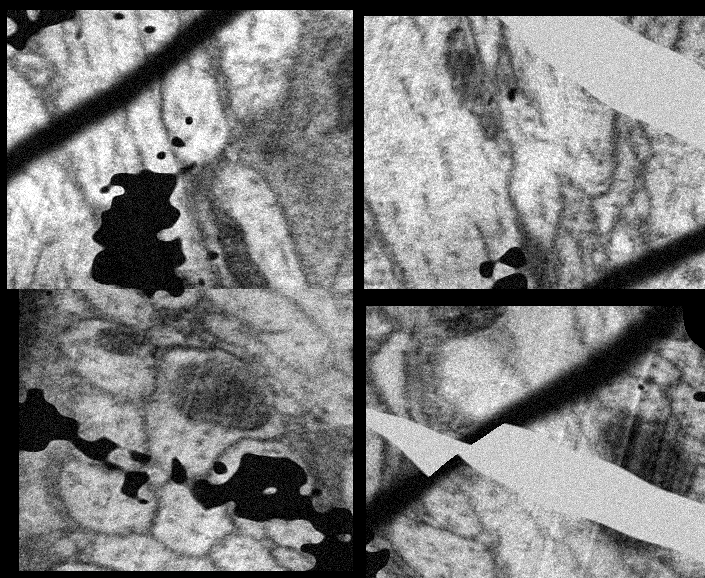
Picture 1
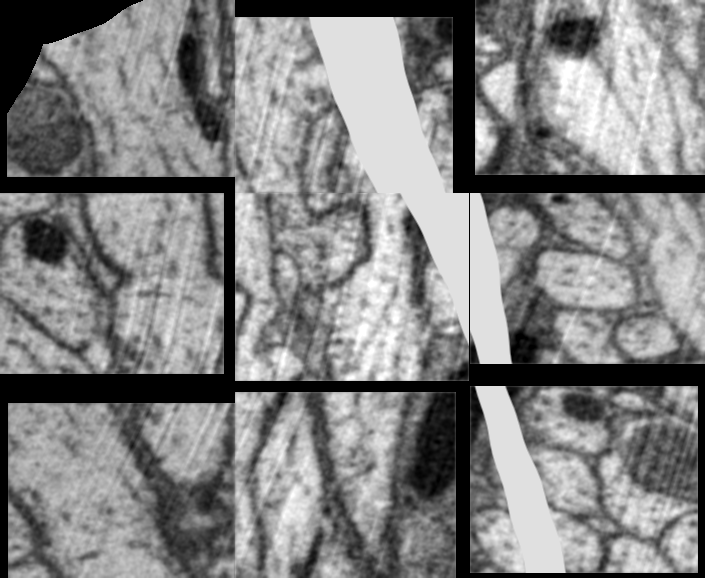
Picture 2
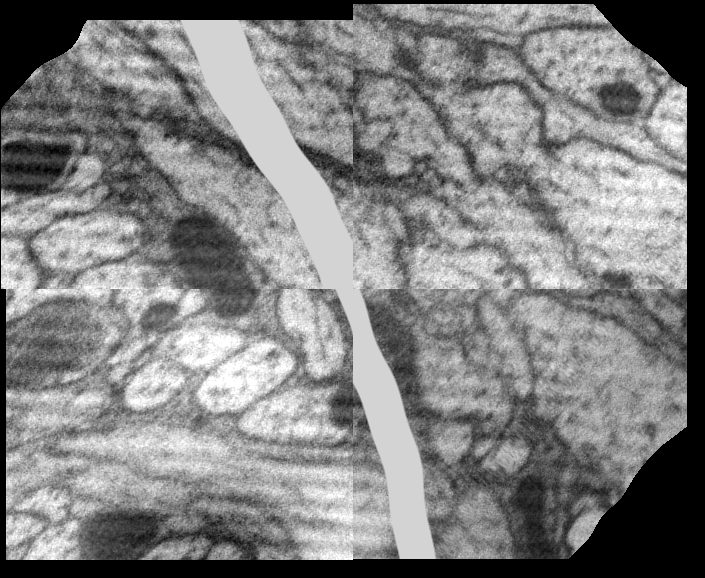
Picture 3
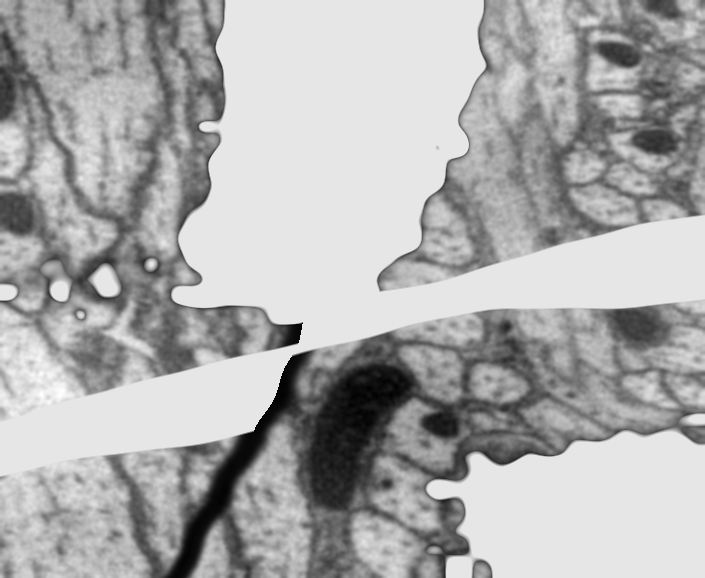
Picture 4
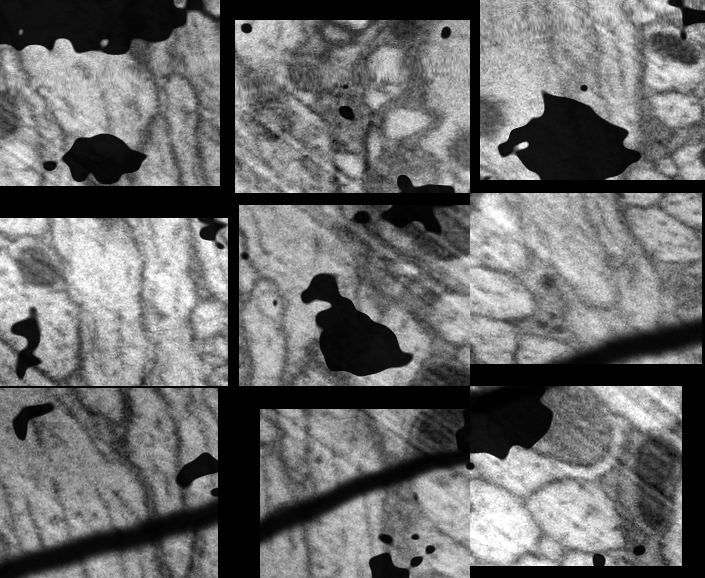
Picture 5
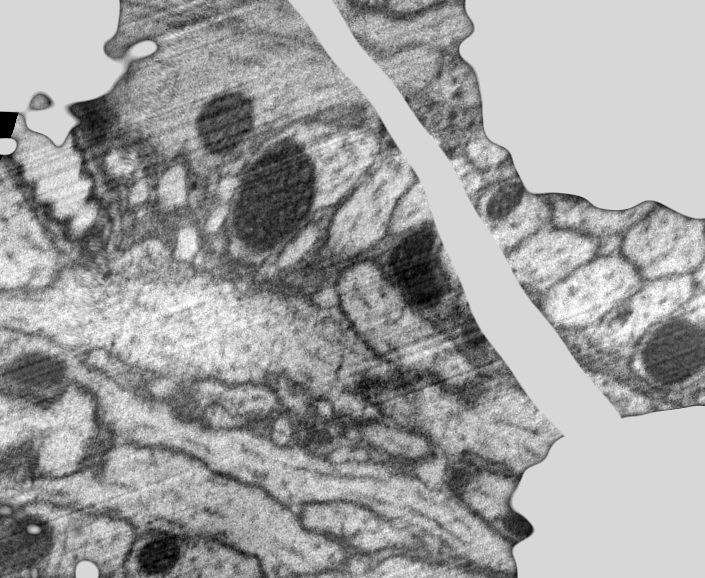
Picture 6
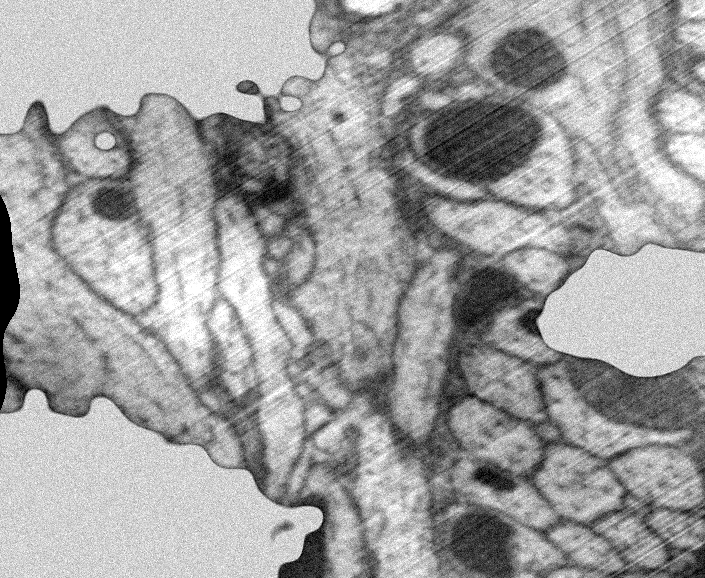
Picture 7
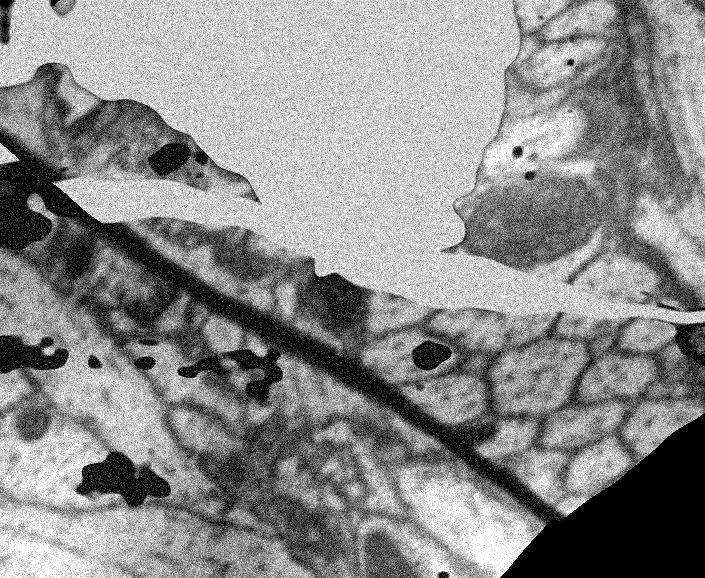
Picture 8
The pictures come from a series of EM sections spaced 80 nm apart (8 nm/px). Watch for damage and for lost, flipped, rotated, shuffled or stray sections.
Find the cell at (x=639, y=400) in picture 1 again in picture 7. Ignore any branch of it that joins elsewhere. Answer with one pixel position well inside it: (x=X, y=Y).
(x=704, y=159)

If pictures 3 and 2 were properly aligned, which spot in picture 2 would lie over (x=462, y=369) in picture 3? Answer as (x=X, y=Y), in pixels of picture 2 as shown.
(x=360, y=182)

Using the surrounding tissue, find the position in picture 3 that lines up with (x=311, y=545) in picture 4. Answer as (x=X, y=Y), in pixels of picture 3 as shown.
(x=169, y=184)

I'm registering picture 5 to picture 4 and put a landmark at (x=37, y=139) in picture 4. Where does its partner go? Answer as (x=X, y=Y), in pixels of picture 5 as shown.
(x=47, y=156)

